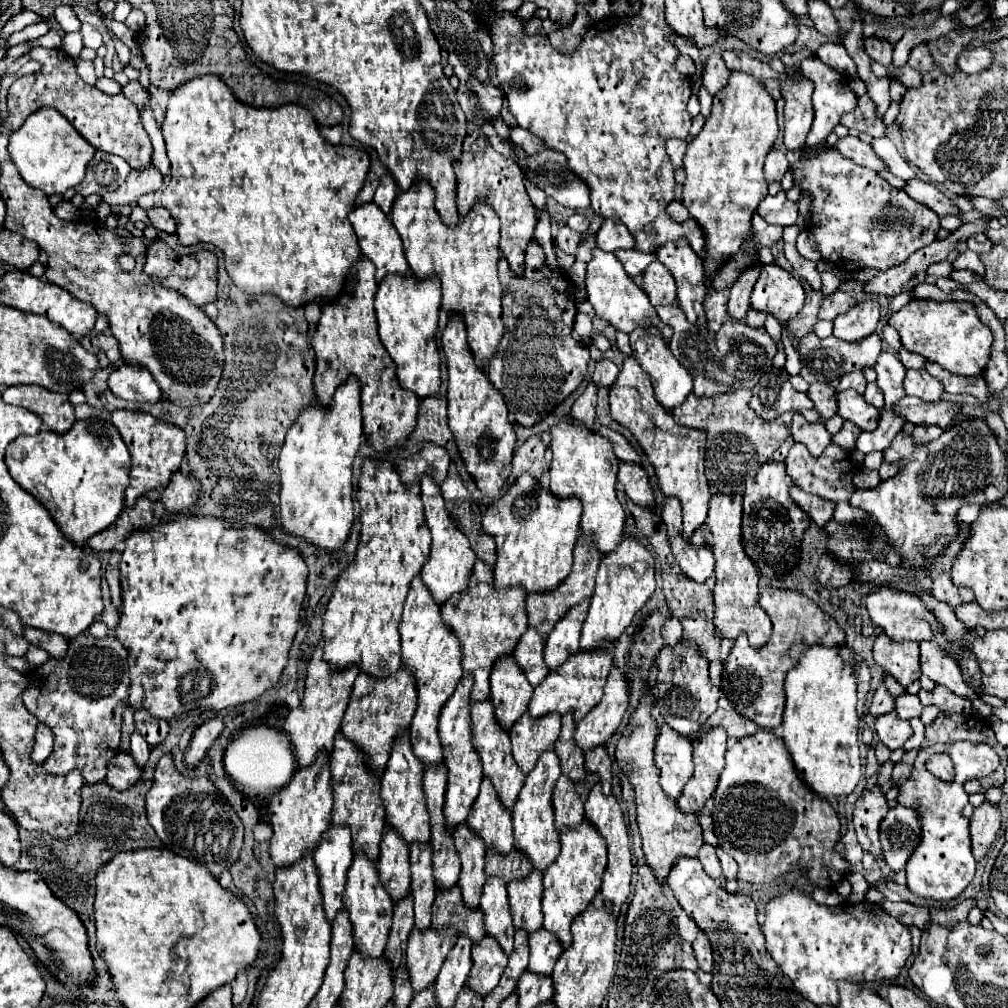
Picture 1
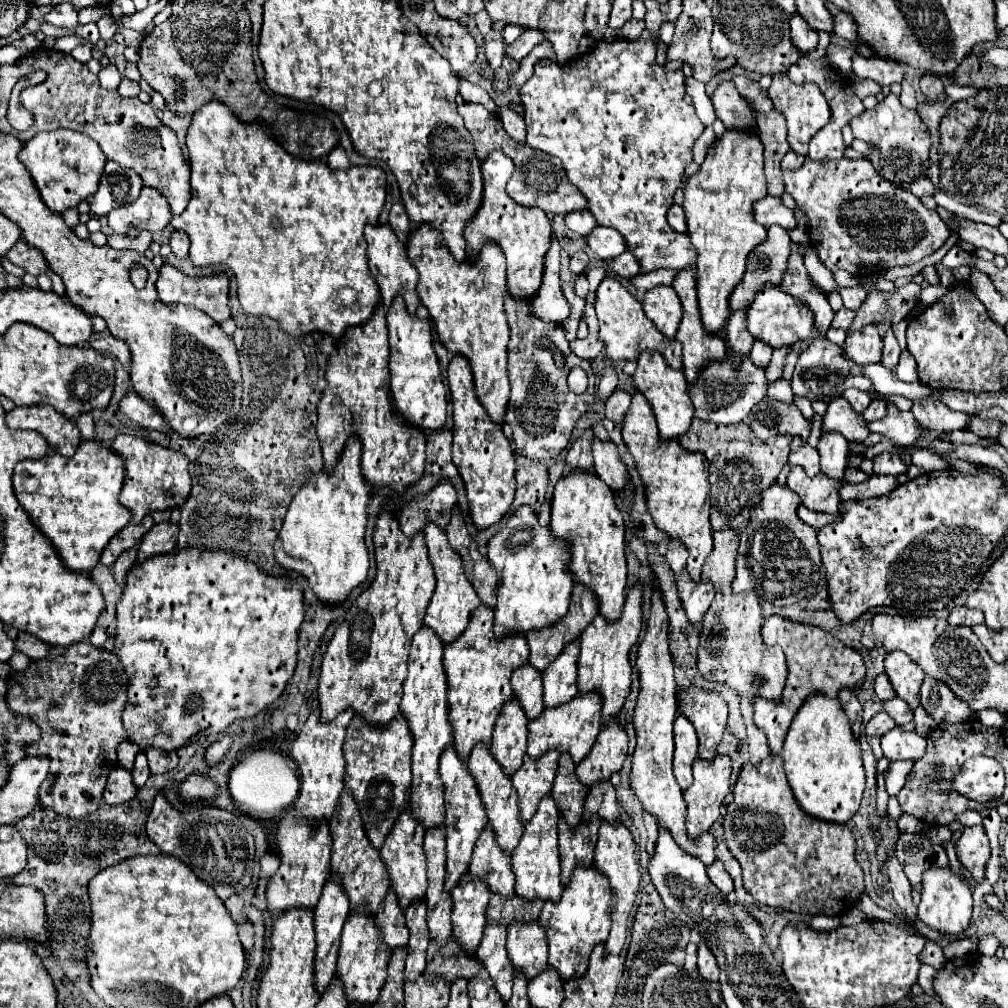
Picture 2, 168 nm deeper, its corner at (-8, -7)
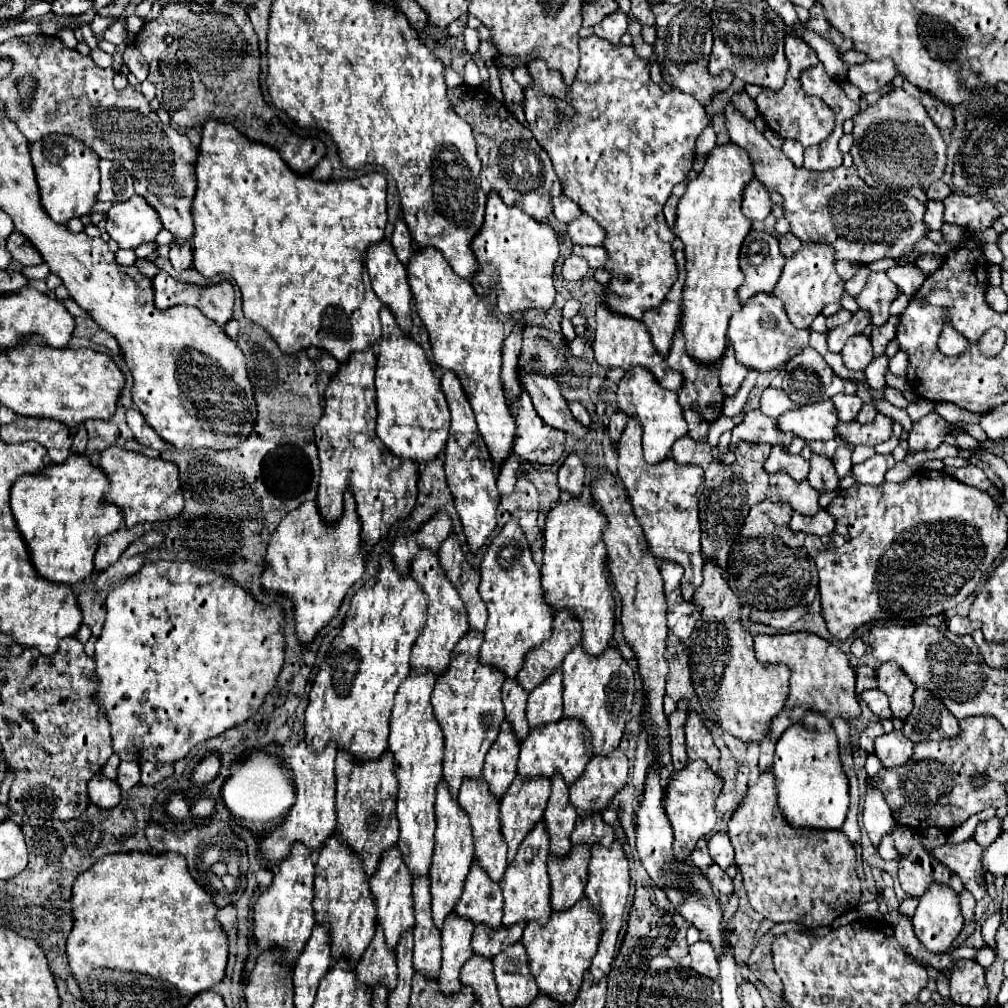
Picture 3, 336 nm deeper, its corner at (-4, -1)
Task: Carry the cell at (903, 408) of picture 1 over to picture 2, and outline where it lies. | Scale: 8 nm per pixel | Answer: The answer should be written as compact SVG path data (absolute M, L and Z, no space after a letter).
M884 399L884 401L886 401L886 407L888 407L888 415L884 415L884 419L868 423L868 431L878 433L878 435L894 441L900 447L916 443L920 439L922 427L916 423L914 415L906 413L906 411L900 411L888 399Z

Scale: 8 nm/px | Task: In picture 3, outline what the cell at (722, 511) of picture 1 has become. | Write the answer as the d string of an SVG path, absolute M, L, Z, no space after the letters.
M714 559L704 561L704 581L694 593L694 603L700 611L700 621L696 623L696 629L692 631L692 637L688 639L686 647L690 653L690 671L692 671L694 691L702 703L702 709L706 717L716 719L734 737L746 743L760 741L768 733L768 723L772 721L774 715L778 715L778 711L782 709L788 697L790 669L782 663L760 663L756 659L754 647L752 647L752 633L742 625L740 599L728 587L726 575L722 567L716 565Z

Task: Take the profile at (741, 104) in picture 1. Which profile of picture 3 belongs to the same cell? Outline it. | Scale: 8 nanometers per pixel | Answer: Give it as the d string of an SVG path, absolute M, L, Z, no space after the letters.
M732 141L726 145L716 145L704 163L704 169L692 179L686 187L686 193L680 197L678 215L676 215L676 237L684 243L686 253L686 281L682 291L682 327L680 331L686 337L688 355L696 357L702 363L720 361L726 349L726 331L730 315L740 309L740 301L736 299L736 289L742 285L744 275L738 267L738 253L742 241L752 229L752 221L742 213L742 195L746 185L754 179L752 161L742 147L736 147Z

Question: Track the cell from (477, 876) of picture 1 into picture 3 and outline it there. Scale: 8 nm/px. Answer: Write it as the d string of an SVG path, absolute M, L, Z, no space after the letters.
M448 913L442 927L442 969L440 987L444 993L460 991L460 969L472 955L472 933L474 925L468 917Z

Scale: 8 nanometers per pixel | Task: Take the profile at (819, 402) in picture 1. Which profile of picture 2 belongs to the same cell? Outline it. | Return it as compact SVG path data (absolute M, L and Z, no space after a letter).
M822 433L820 445L818 445L822 473L832 477L832 479L844 481L846 451L848 451L848 441L842 435L838 435L838 433Z

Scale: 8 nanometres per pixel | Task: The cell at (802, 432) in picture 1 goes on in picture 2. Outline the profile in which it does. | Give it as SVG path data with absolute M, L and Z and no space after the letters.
M802 443L796 451L790 449L788 465L798 465L798 467L802 467L808 477L818 475L818 473L820 473L820 455L818 455L818 449L810 447L808 443Z

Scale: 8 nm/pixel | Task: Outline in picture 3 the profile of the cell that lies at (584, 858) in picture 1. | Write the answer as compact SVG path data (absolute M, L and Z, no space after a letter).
M582 897L572 909L554 911L548 925L540 927L536 921L530 921L524 929L522 943L530 959L530 971L536 977L538 989L558 1003L568 1005L576 999L576 993L582 985L582 975L590 967L592 957L596 955L598 941L602 937L600 915L592 909L592 903Z

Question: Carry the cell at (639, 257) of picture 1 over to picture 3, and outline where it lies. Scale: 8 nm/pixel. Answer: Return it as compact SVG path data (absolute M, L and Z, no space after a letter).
M574 245L574 253L584 257L588 261L590 267L600 269L608 263L608 251L604 247L582 247L582 245Z

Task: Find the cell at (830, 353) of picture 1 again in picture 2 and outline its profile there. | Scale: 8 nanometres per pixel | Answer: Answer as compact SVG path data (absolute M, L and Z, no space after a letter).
M814 337L810 347L798 357L794 375L792 375L792 391L796 397L806 397L810 401L824 401L828 403L832 397L840 397L842 391L854 387L860 391L872 391L872 383L868 379L864 379L862 375L862 365L854 363L852 359L842 355L842 349L824 339L824 337Z

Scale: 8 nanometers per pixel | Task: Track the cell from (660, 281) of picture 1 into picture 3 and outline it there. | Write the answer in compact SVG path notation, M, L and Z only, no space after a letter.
M664 299L660 307L646 311L642 321L648 327L648 331L652 335L652 341L654 341L654 347L658 349L658 353L662 353L666 357L668 349L672 345L676 325L680 321L680 305L676 301Z

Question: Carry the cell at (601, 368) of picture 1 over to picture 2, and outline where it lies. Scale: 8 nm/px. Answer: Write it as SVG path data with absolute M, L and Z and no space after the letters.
M614 391L612 397L606 401L606 417L620 425L624 421L624 415L630 407L630 395L626 391Z

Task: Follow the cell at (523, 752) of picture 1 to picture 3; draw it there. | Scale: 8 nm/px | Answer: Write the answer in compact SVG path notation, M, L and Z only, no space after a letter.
M518 777L500 801L500 825L508 843L508 863L512 863L520 841L542 819L550 795L548 777Z

